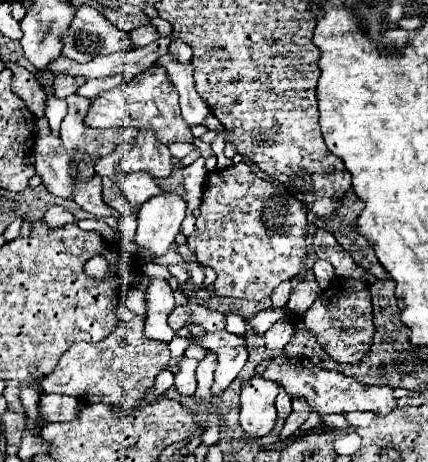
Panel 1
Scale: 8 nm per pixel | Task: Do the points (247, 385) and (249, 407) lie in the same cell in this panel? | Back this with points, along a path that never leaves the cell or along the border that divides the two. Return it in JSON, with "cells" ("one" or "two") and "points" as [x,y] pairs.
{"cells":"one","points":[[247,396]]}

